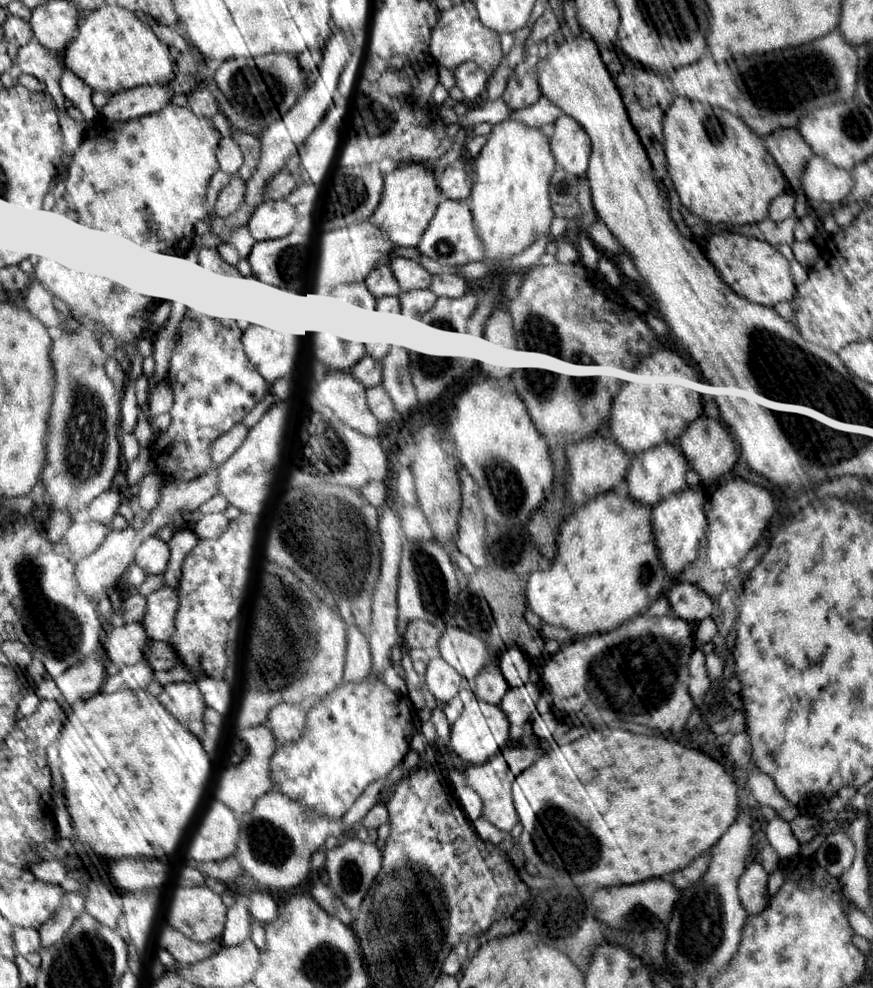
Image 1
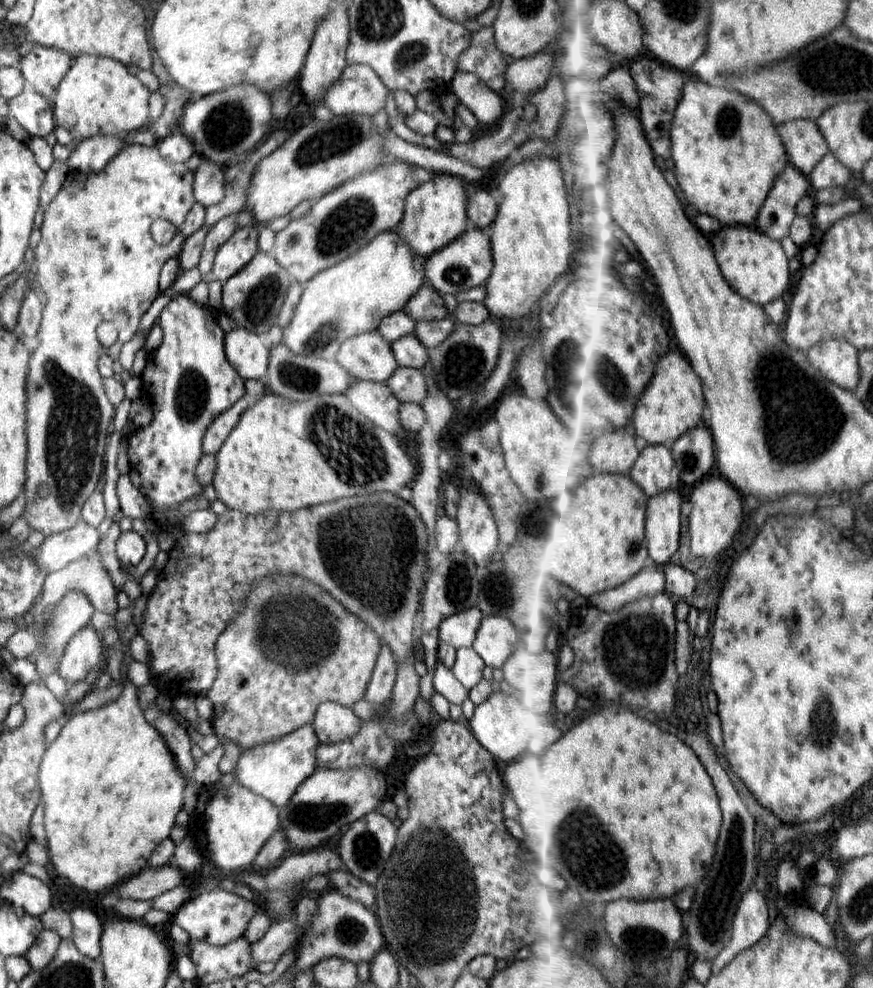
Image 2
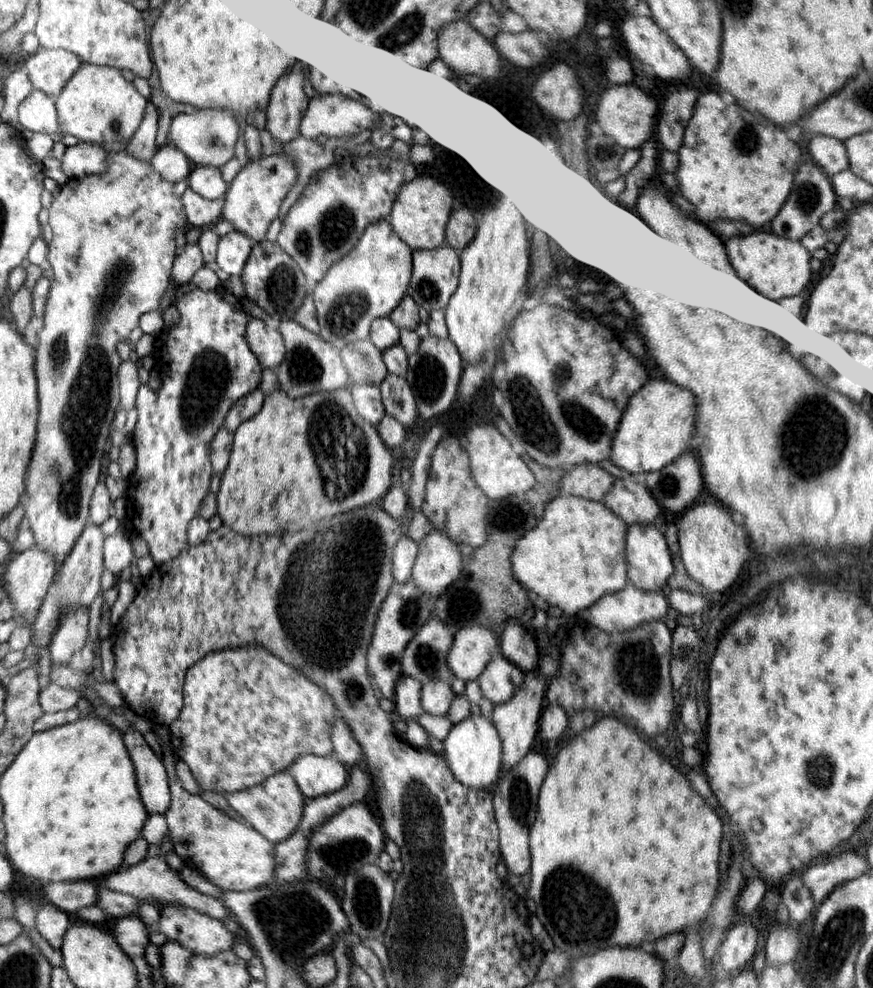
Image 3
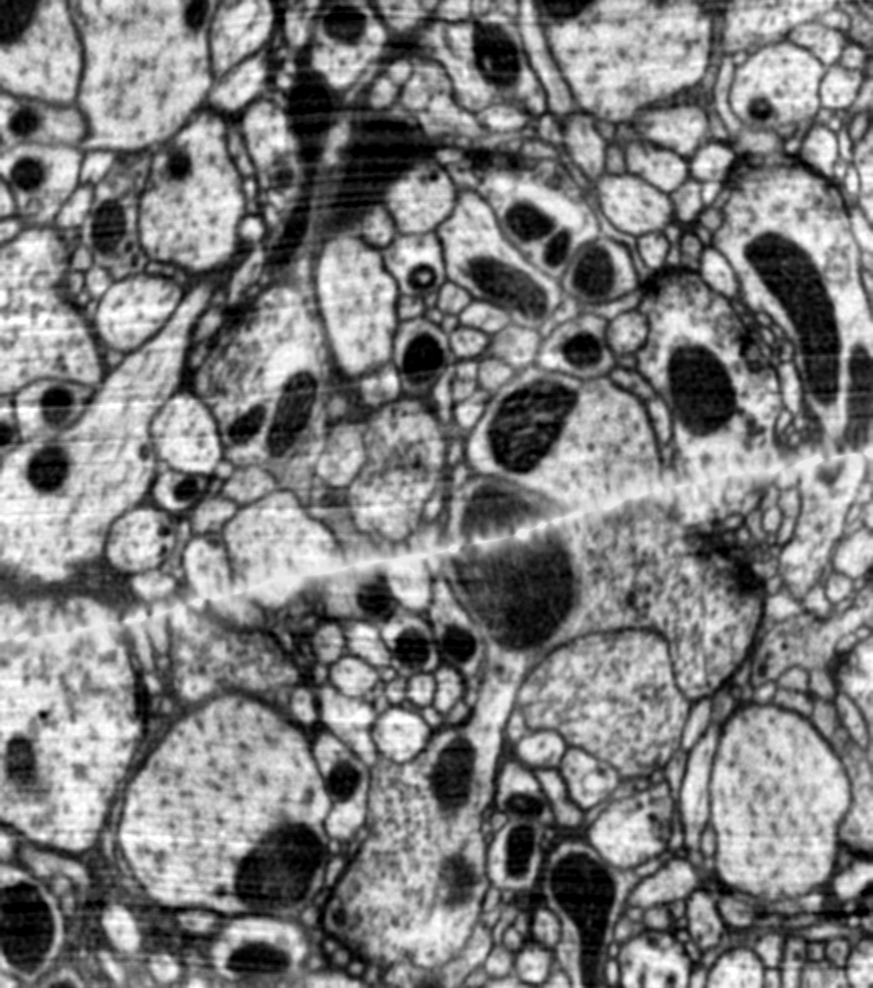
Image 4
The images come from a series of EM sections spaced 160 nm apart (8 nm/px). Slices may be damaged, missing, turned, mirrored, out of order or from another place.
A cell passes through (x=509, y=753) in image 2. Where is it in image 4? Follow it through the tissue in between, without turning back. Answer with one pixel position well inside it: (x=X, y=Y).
(x=397, y=736)

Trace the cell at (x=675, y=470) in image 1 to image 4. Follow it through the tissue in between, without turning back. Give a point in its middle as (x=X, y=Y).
(x=211, y=514)

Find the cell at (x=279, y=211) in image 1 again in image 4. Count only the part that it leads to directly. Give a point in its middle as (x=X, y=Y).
(x=652, y=247)

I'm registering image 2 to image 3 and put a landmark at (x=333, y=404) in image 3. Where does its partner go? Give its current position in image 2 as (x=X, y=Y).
(x=327, y=405)

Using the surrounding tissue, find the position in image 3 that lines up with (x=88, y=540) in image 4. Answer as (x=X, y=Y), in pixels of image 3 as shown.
(x=770, y=558)

